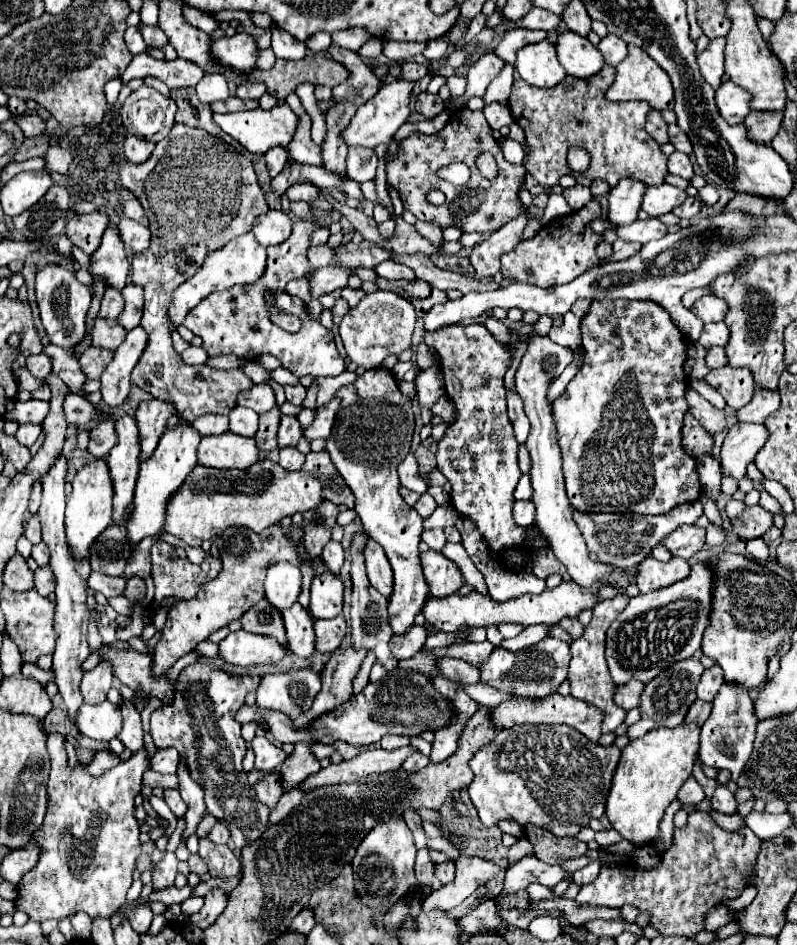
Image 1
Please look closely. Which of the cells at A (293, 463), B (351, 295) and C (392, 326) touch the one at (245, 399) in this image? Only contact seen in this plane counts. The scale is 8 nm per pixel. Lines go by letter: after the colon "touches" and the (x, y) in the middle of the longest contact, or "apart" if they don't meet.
A: apart
B: apart
C: apart

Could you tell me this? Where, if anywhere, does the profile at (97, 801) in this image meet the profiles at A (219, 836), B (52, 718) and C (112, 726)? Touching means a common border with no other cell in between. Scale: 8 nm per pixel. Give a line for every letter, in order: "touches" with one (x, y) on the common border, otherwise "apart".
A: apart
B: touches (56, 732)
C: apart

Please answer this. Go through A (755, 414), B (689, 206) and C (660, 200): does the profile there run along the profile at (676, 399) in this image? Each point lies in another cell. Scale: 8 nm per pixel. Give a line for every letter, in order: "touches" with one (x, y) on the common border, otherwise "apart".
A: apart
B: apart
C: apart

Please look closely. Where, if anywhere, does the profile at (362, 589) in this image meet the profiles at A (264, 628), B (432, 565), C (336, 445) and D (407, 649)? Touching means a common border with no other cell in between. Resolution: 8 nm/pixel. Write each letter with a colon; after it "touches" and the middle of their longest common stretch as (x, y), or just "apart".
A: apart
B: apart
C: touches (388, 616)
D: touches (390, 650)

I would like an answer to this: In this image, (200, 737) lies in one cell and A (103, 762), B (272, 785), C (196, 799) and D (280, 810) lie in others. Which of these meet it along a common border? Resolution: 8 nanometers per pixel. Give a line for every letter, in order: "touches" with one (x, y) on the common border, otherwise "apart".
A: apart
B: touches (259, 799)
C: touches (197, 782)
D: touches (268, 818)

